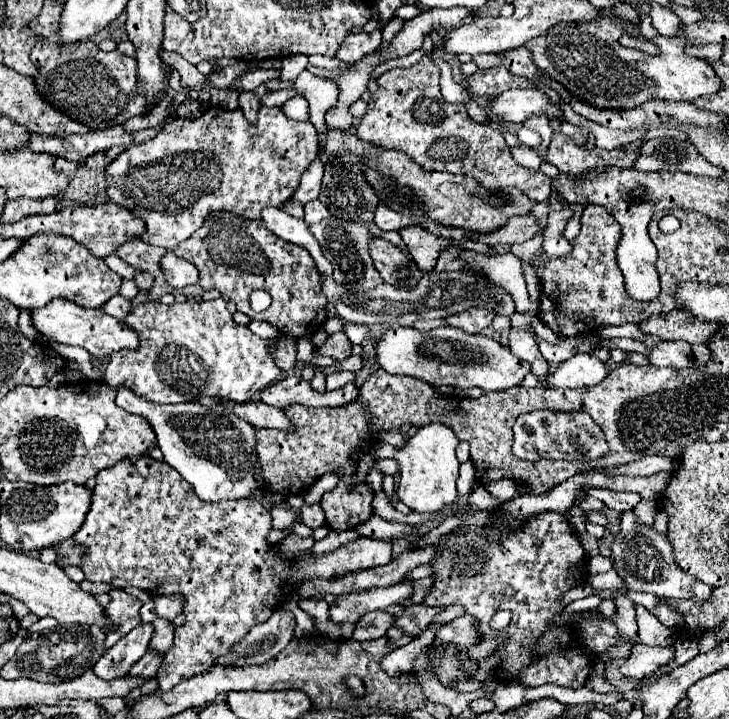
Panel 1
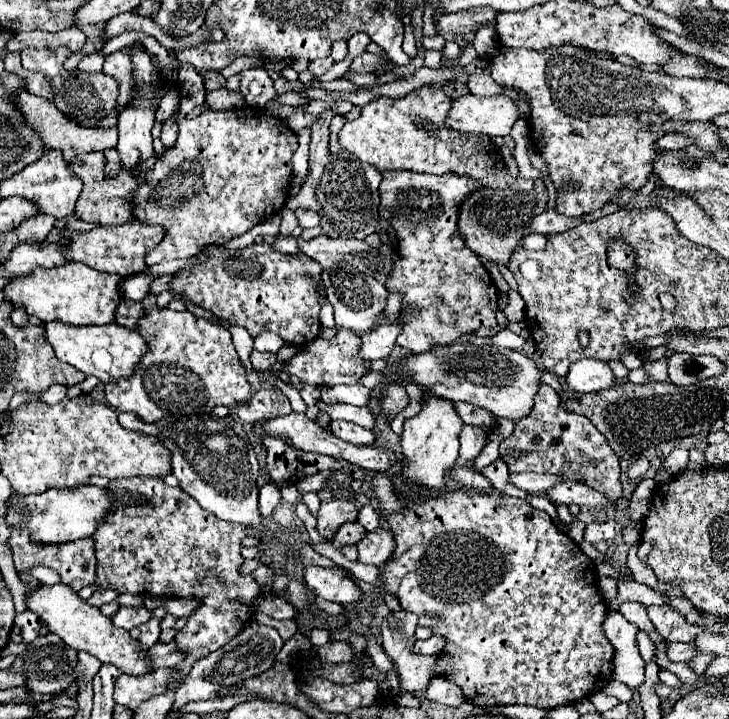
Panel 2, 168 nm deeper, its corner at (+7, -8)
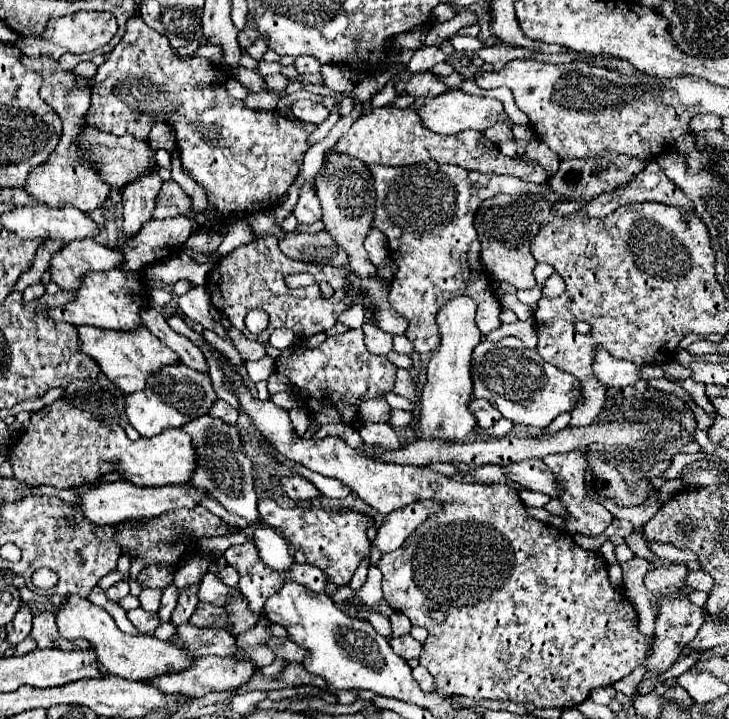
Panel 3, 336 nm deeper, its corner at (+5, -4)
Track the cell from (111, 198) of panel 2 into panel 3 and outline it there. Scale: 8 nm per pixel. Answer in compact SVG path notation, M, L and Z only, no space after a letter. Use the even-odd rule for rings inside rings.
M167 180L161 184L153 218L173 218L183 214L189 206L191 206L191 198L181 190L181 186L175 180Z

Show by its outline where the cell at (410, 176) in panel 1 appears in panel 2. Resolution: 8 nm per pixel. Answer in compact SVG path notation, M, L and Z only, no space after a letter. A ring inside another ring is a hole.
M541 178L535 180L533 190L525 194L513 190L483 188L471 194L467 202L463 202L459 214L459 232L463 232L467 246L485 260L509 264L513 250L517 248L519 240L527 234L533 218L543 214L545 210L547 210L547 188Z

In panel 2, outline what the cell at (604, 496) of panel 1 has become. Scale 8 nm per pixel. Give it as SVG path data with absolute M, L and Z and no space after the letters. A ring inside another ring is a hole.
M559 482L557 486L547 490L547 498L565 506L579 504L587 508L601 508L609 504L603 494L599 494L597 490L589 490L589 486L585 486L583 482Z

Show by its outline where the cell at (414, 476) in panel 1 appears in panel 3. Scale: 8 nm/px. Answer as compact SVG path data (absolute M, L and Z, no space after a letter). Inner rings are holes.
M459 296L449 300L437 314L437 324L441 330L441 346L433 352L431 360L427 362L427 382L421 388L421 396L419 396L419 422L417 428L413 430L417 440L445 440L445 442L459 442L463 440L473 428L475 428L475 416L469 412L467 404L471 402L471 354L473 348L481 342L481 332L475 324L475 310L477 304L475 300L467 298L467 296Z

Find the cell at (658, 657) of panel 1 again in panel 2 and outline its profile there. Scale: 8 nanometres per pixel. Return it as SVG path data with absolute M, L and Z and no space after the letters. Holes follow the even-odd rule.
M671 642L669 644L669 650L667 650L667 656L673 662L689 662L697 654L699 654L699 650L691 642L687 642L687 644L683 644L683 642Z

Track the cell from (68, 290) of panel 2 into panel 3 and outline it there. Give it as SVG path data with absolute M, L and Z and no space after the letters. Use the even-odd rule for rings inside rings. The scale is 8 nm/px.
M103 270L103 272L89 272L83 276L81 286L73 294L73 302L67 302L65 306L57 306L49 310L49 316L53 320L69 322L73 326L89 324L105 330L133 330L141 324L139 310L147 302L147 288L137 272L125 272L125 270Z

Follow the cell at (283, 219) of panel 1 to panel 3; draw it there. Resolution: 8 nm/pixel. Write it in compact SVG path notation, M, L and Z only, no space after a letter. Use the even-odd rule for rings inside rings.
M349 308L339 316L338 322L350 329L361 328L363 326L363 316L365 316L365 312L361 308Z

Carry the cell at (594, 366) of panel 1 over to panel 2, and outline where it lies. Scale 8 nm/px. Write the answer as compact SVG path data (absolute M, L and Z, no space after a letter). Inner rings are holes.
M583 358L575 364L571 364L565 384L567 384L567 388L571 388L573 392L579 392L579 394L601 392L615 384L615 374L607 362Z

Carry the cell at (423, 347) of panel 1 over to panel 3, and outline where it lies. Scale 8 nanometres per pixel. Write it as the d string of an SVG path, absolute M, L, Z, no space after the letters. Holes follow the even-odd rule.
M509 336L499 342L481 342L473 350L471 362L473 400L487 400L513 424L549 426L561 412L569 412L579 402L579 384L571 374L545 362L537 350L529 350L521 340Z

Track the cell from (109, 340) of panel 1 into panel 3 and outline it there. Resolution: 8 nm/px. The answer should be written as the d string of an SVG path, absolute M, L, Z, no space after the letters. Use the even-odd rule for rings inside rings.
M79 326L77 328L79 336L79 350L93 358L101 372L121 388L121 392L137 392L145 388L145 378L153 372L157 372L165 364L177 364L179 356L169 350L157 336L153 336L145 326L139 326L137 330L97 330L95 326Z

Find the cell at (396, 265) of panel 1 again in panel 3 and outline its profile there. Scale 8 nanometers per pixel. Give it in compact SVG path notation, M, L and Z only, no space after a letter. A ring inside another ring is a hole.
M327 230L317 234L285 234L279 240L279 248L285 256L311 262L311 264L331 264L331 266L349 266L349 256L341 250L341 246L333 244L333 238Z

